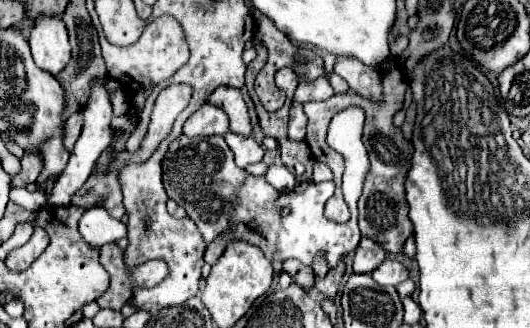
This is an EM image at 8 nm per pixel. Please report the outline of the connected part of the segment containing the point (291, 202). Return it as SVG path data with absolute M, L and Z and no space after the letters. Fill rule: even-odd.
M249 176L245 180L241 192L239 192L239 202L241 206L235 210L233 222L229 226L229 232L233 234L235 240L245 240L255 246L259 246L266 258L269 260L287 260L287 258L297 258L303 264L311 264L317 252L327 252L327 262L333 268L343 254L351 252L357 248L361 234L357 228L357 198L361 192L343 192L345 202L351 210L351 220L347 224L337 224L325 216L325 204L333 196L335 184L333 182L319 182L319 184L309 184L305 192L277 192L263 176ZM278 203L281 206L289 206L291 212L283 216L281 210L277 210Z

